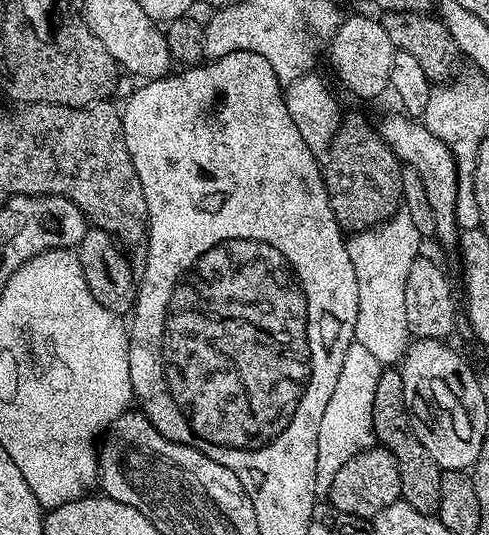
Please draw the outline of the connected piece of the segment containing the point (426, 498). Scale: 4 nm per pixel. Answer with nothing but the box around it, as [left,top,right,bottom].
[373,368,441,515]

